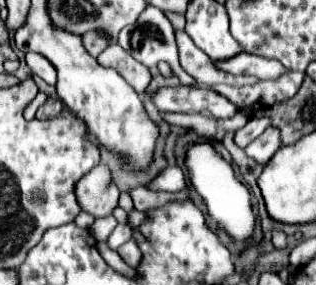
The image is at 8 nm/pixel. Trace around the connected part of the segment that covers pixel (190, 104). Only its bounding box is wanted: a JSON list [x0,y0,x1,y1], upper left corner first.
[151,87,239,119]

